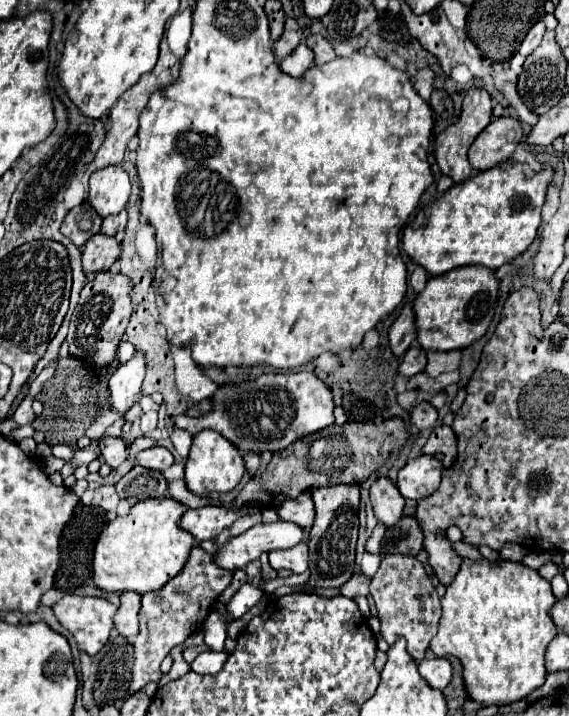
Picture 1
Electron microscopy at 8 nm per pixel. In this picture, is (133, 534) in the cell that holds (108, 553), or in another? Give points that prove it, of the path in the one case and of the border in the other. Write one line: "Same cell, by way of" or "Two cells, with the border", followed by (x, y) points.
Same cell, by way of (120, 542)

